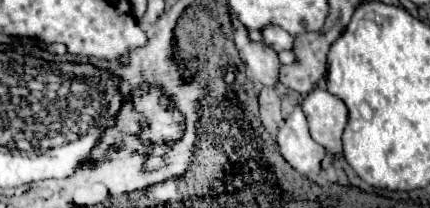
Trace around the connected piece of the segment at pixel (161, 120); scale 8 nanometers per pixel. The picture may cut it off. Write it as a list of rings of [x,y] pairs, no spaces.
[[[140,89],[136,95],[136,107],[144,113],[146,129],[142,131],[144,139],[156,143],[162,143],[164,139],[174,139],[178,135],[178,113],[170,113],[162,107],[164,97],[156,89]]]

